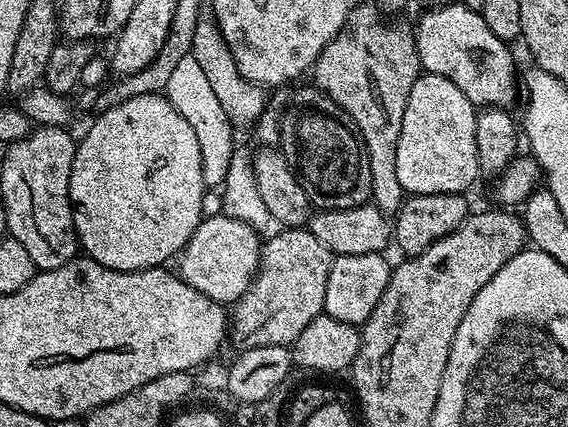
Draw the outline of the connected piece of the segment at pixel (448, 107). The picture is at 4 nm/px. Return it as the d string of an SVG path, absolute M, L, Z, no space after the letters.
M423 73L416 80L414 86L412 86L412 91L408 96L408 104L410 108L405 108L404 118L406 122L401 122L401 124L406 124L406 128L401 128L400 130L400 139L402 142L397 142L396 148L396 175L399 176L399 189L401 191L407 191L407 195L416 195L416 196L427 196L428 194L436 193L446 193L446 188L457 188L459 193L465 193L465 189L462 187L462 184L467 184L470 189L477 183L476 178L479 179L479 162L476 158L476 116L470 116L470 111L476 107L464 96L464 93L458 86L455 86L454 82L450 82L448 78L444 78L440 75Z

